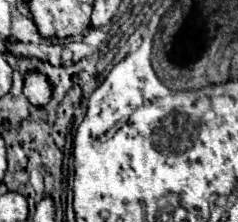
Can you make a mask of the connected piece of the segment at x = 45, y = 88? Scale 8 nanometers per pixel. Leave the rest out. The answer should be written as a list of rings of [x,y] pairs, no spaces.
[[[38,70],[26,72],[24,96],[30,100],[32,106],[46,106],[52,98],[52,92],[54,92],[54,86],[50,84],[46,74],[42,74]]]

